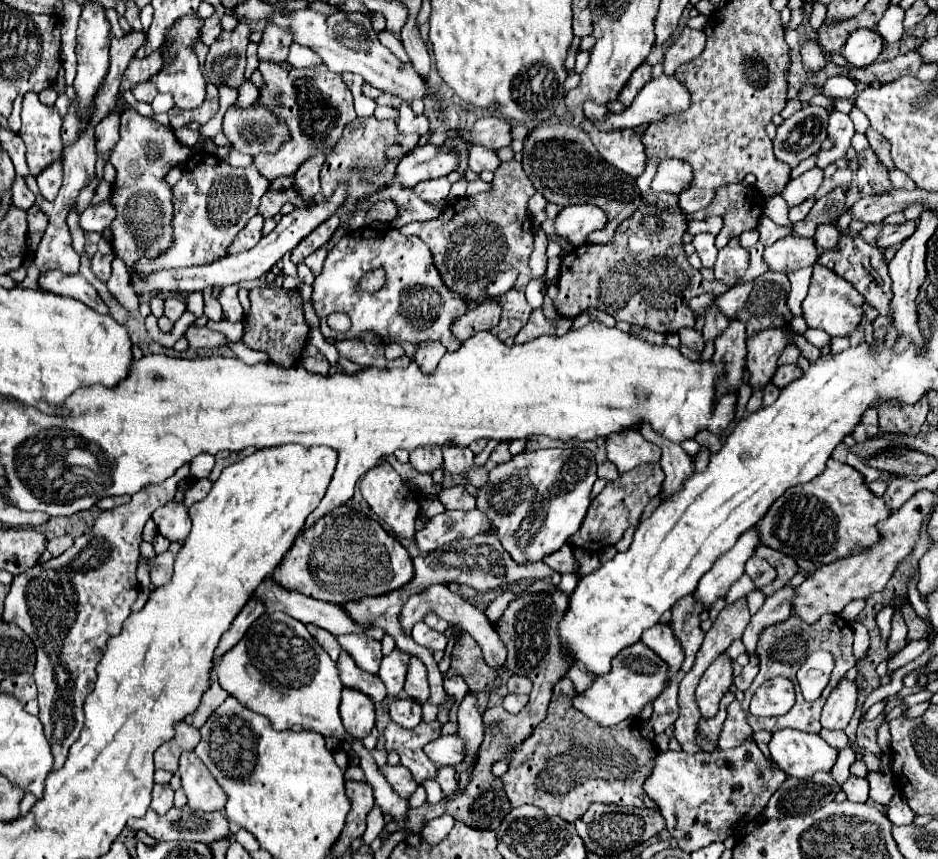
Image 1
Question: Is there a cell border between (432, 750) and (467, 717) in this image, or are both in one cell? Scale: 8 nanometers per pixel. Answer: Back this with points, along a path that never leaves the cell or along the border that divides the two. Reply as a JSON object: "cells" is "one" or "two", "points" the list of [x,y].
{"cells":"two","points":[[456,767],[460,763],[462,763],[462,761],[464,761],[467,755],[466,742],[464,741],[464,739],[460,737],[460,735],[457,734]]}

